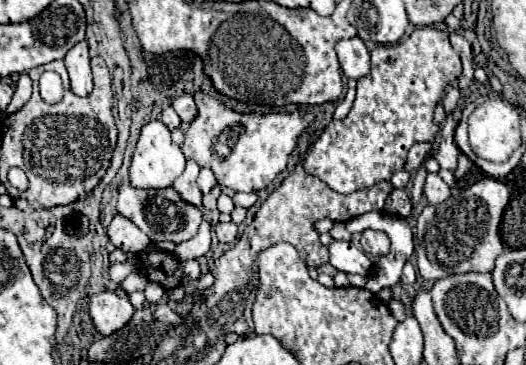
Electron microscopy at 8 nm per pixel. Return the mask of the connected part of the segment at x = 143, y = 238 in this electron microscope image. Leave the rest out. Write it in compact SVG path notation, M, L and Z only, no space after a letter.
M115 216L113 222L109 224L109 240L115 244L115 248L121 248L125 252L141 252L143 248L149 246L149 236L143 234L131 220L125 216Z

